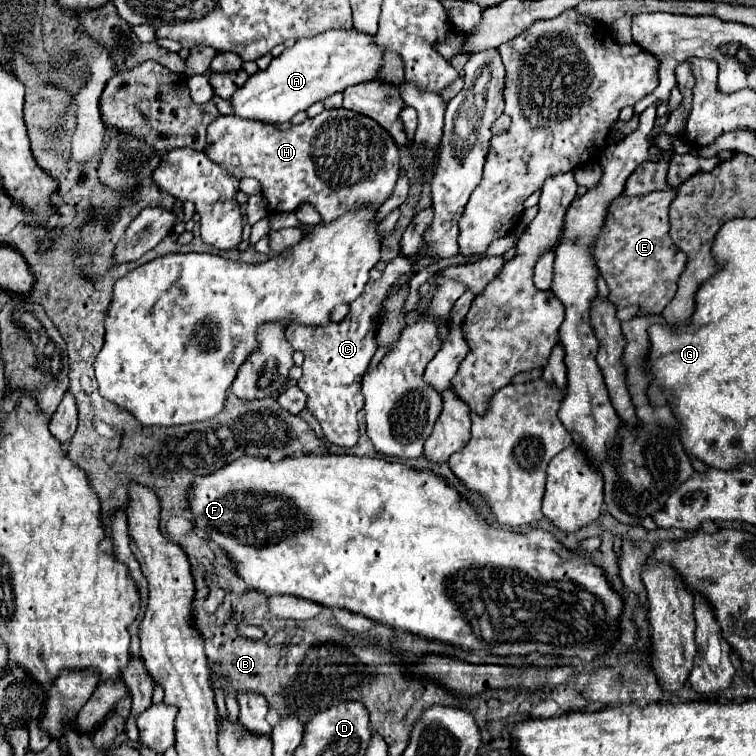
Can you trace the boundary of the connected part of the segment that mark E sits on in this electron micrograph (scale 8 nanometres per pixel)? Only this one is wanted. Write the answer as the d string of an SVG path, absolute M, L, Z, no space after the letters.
M674 190L648 196L620 196L612 202L606 224L594 246L594 256L616 308L638 306L638 316L662 314L676 294L676 282L686 268L686 254L668 236L668 206Z

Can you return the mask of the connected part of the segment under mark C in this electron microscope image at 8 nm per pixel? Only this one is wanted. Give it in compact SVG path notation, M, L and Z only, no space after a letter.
M402 256L390 260L382 278L370 280L362 296L350 304L350 312L344 322L332 322L332 326L326 326L324 330L308 330L308 326L288 326L284 330L290 346L304 354L304 374L296 386L308 396L306 408L320 422L322 434L330 444L354 446L358 442L356 414L364 406L360 384L364 370L378 348L376 342L372 342L372 318L376 318L376 310L380 310L380 302L384 300L384 294L388 294L388 286L392 286L400 274L412 276L412 260Z

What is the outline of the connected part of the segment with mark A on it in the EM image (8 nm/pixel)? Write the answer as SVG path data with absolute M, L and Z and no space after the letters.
M328 30L316 38L302 38L292 48L286 48L278 58L272 58L266 70L258 70L242 88L236 90L236 94L230 98L234 110L232 114L266 124L290 122L296 112L308 110L324 96L342 92L354 82L376 80L380 60L382 50L376 50L372 46L372 38L368 34L360 34L358 30Z

